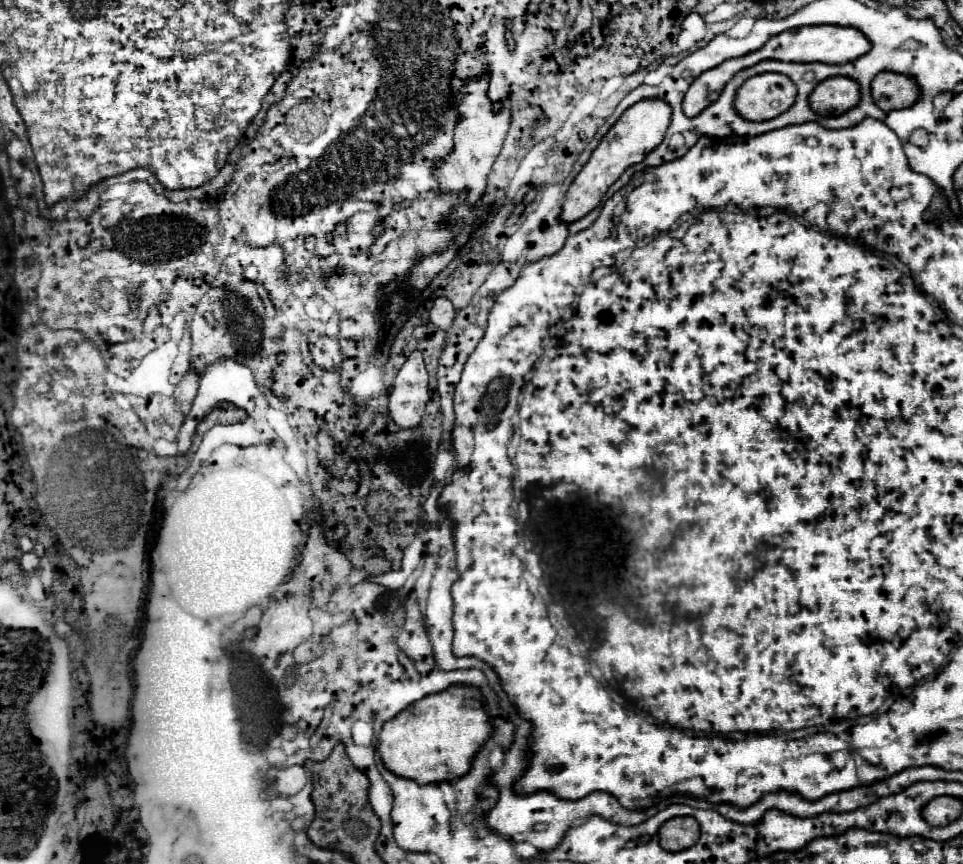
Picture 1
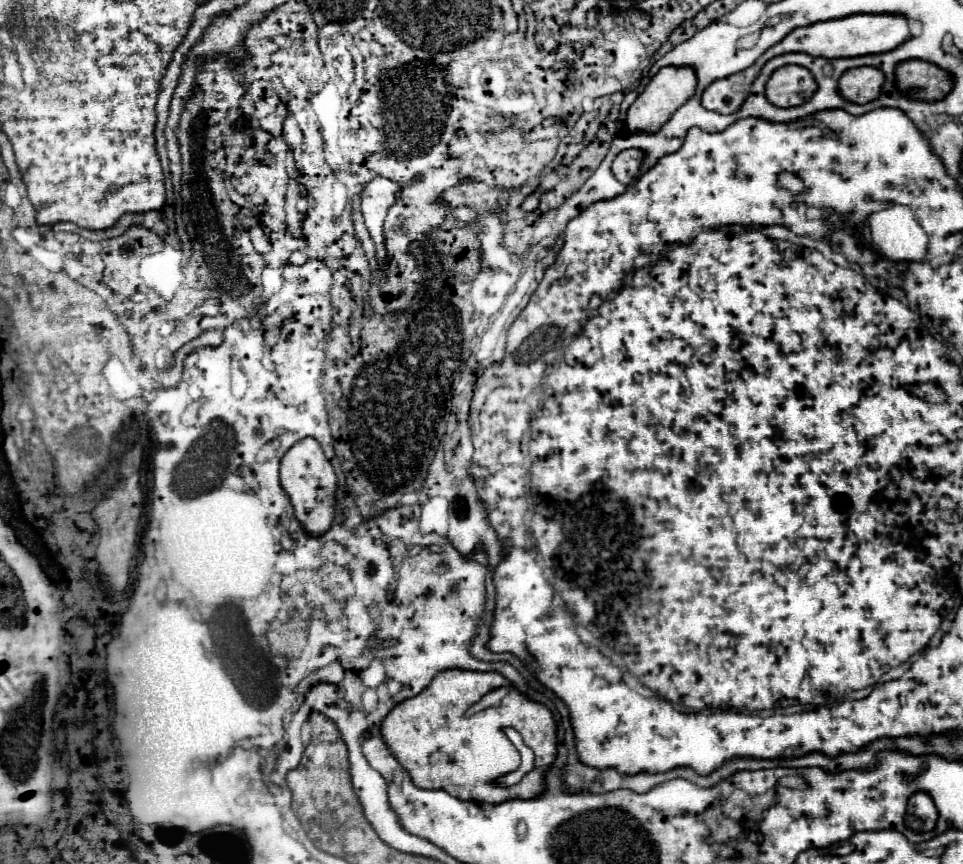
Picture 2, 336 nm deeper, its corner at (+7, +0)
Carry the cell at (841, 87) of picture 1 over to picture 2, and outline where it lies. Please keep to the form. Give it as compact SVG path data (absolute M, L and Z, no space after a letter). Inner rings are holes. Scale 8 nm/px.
M862 66L846 70L838 80L838 92L844 100L854 104L866 104L880 96L884 74L878 68Z

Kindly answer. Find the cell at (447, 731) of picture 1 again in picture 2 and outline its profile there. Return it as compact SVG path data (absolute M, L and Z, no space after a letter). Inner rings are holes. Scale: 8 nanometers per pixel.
M444 670L430 682L428 688L424 688L424 692L420 692L418 696L412 696L412 698L394 706L394 710L382 722L382 738L388 746L388 750L400 762L400 766L410 774L412 782L418 788L446 790L448 794L452 794L460 800L490 802L490 804L498 804L498 802L512 800L512 798L528 800L528 798L538 796L542 792L544 774L546 774L546 770L550 768L550 764L554 762L554 756L556 756L556 726L554 726L554 718L552 718L552 714L546 706L542 706L538 702L532 702L532 700L524 698L520 692L516 692L516 688L510 688L510 692L506 694L506 698L502 700L502 704L498 708L490 708L486 712L480 712L480 714L474 714L474 716L468 716L468 718L464 716L466 710L472 704L476 704L484 694L488 694L492 690L498 690L506 684L508 684L508 680L498 672ZM504 728L518 730L524 738L524 744L530 746L534 756L536 756L534 770L528 772L514 786L498 786L496 784L496 780L500 776L506 776L520 766L520 752L508 740L508 736L504 734Z

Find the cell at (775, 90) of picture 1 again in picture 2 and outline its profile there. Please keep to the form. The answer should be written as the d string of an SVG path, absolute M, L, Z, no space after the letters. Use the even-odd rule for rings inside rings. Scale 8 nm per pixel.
M782 66L766 82L766 98L778 108L804 104L816 90L816 80L802 66Z

